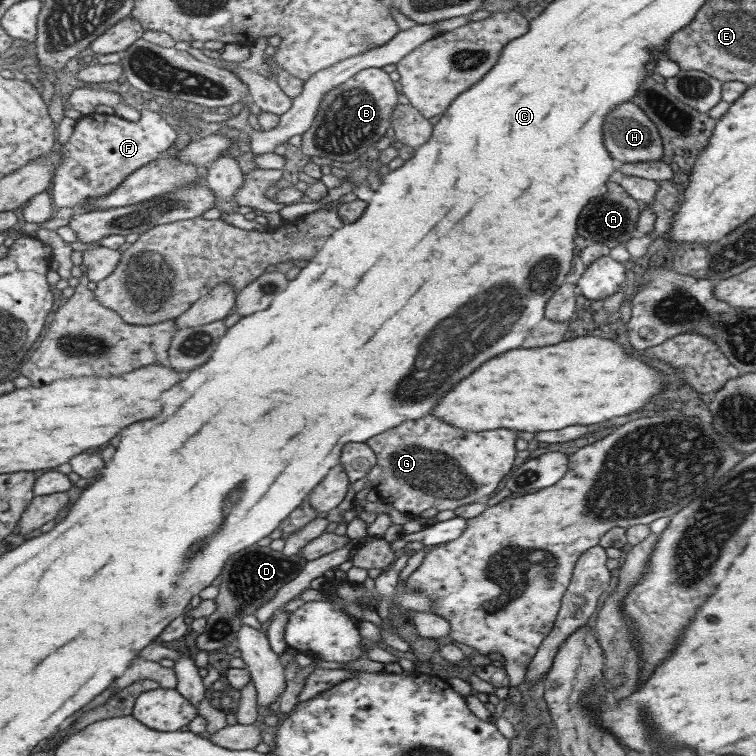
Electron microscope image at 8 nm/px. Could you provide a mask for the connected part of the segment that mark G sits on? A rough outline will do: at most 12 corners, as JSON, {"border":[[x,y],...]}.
{"border":[[432,414],[364,443],[365,480],[411,515],[485,501],[519,464],[512,430]]}

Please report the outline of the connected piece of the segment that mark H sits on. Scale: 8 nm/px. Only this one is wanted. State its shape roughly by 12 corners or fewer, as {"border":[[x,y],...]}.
{"border":[[632,101],[603,123],[617,163],[663,157],[657,126]]}

